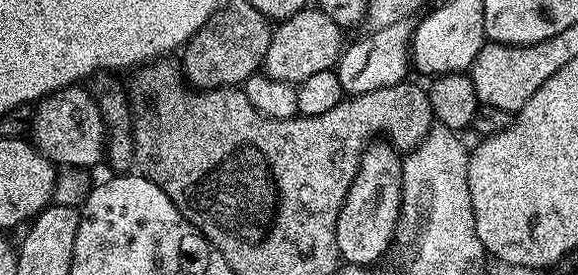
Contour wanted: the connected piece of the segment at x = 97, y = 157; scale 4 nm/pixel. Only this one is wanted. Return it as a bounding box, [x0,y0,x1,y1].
[31,84,107,171]

